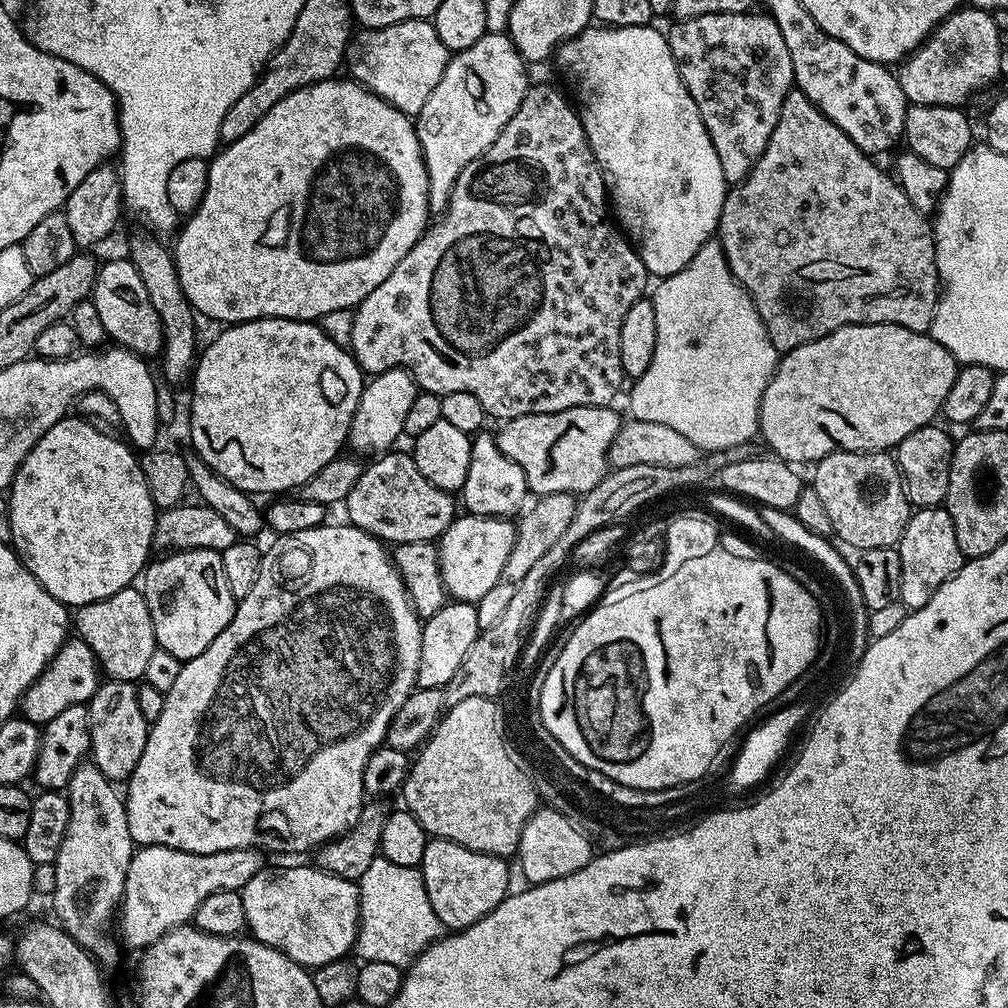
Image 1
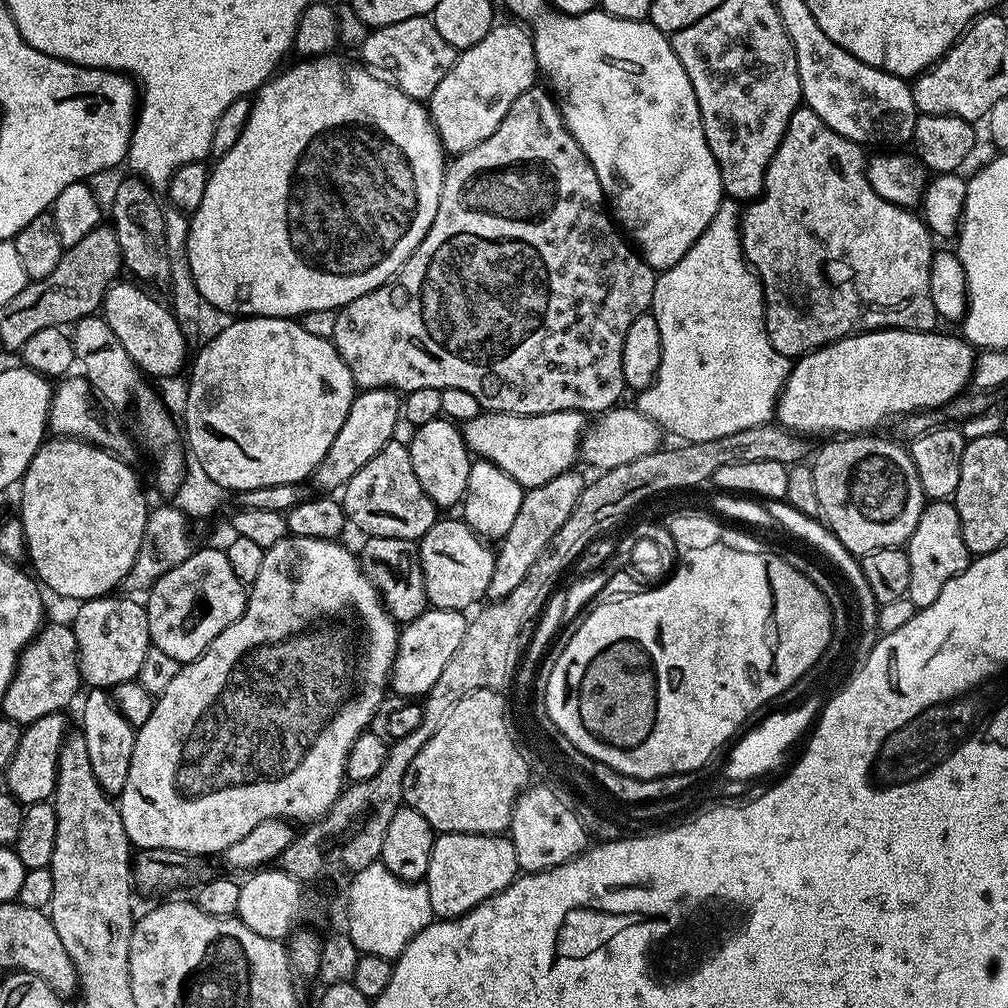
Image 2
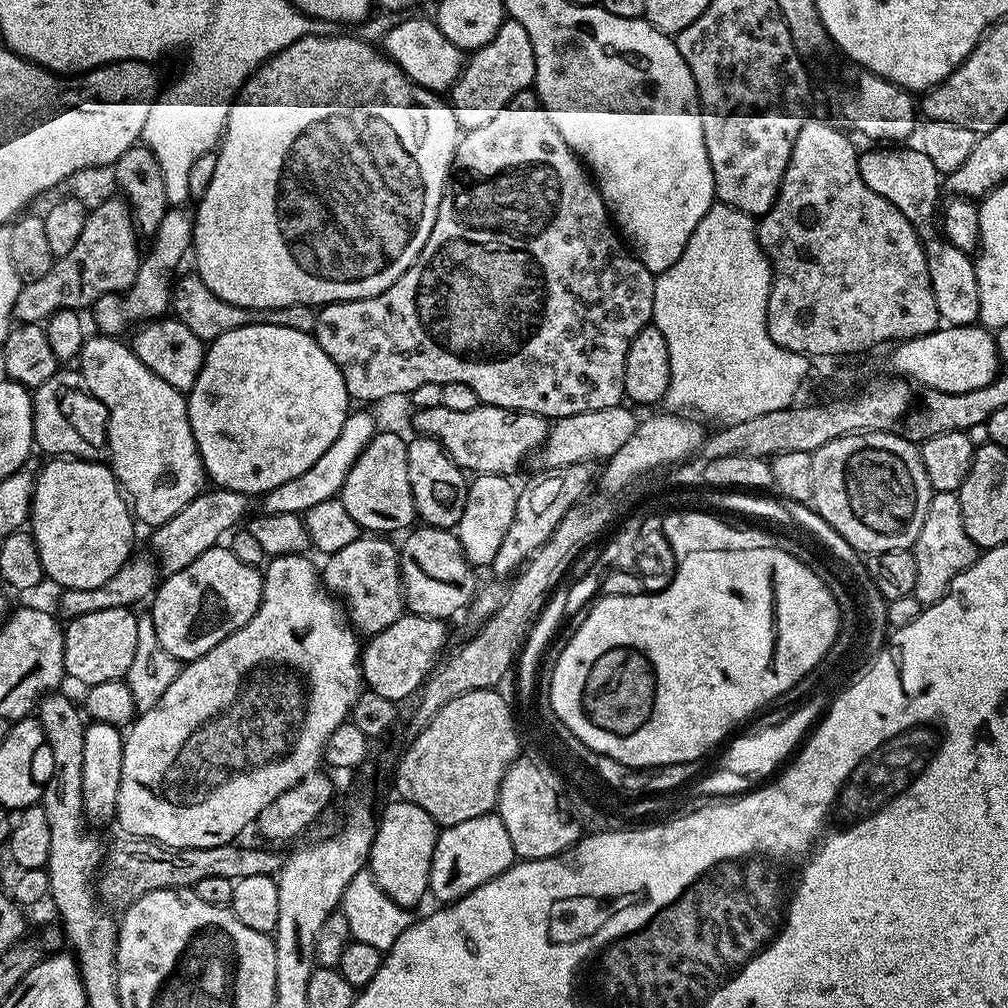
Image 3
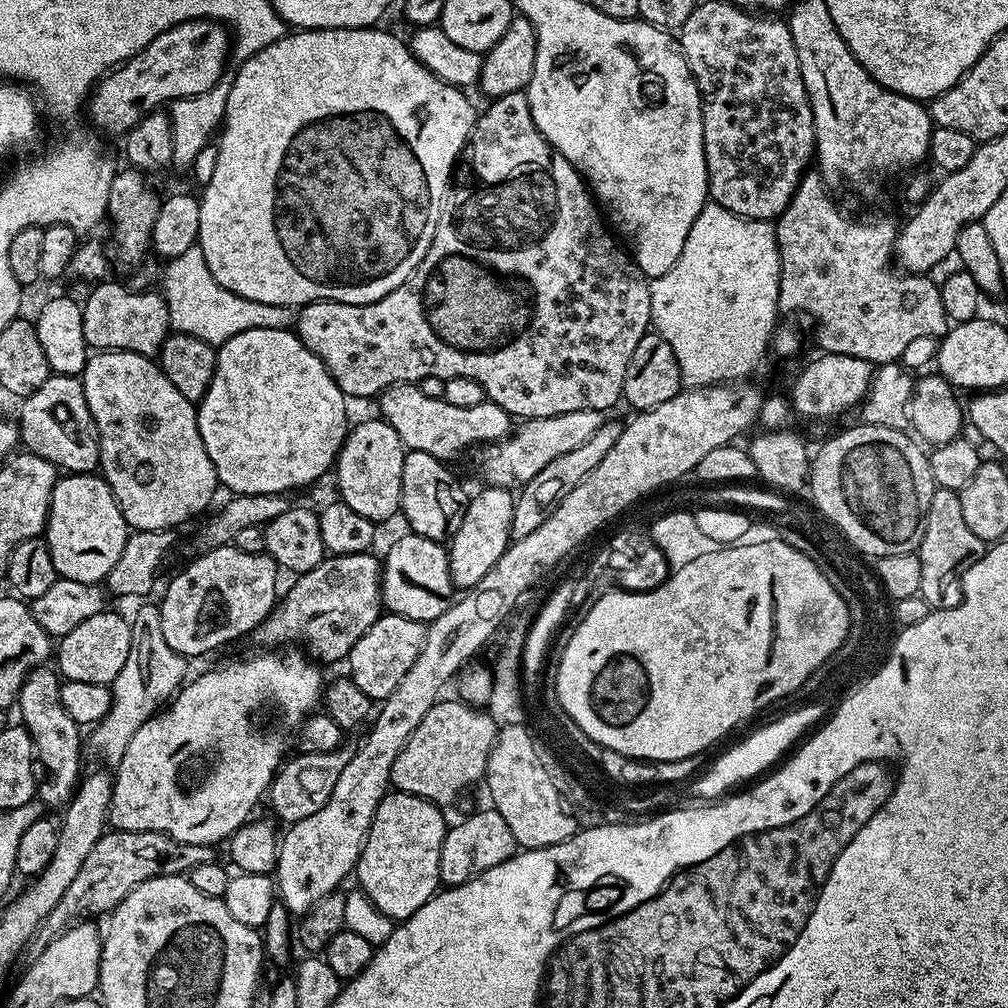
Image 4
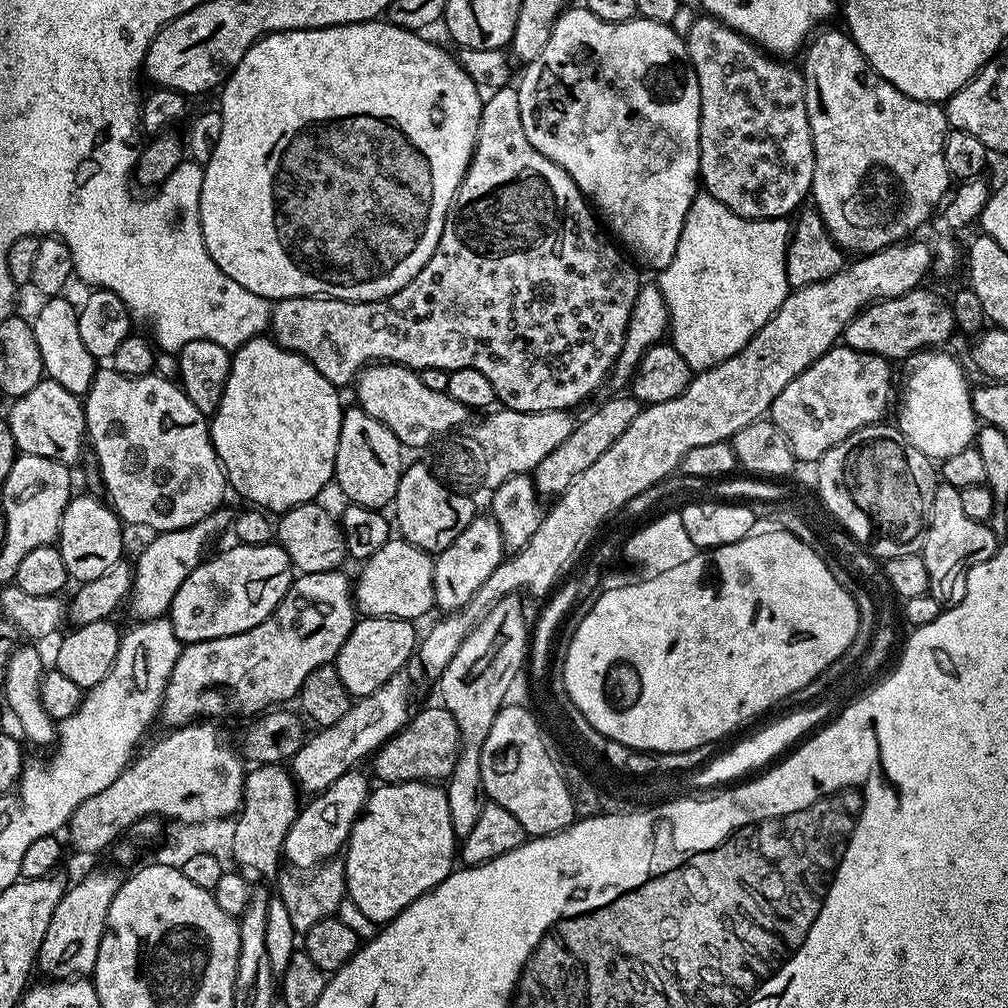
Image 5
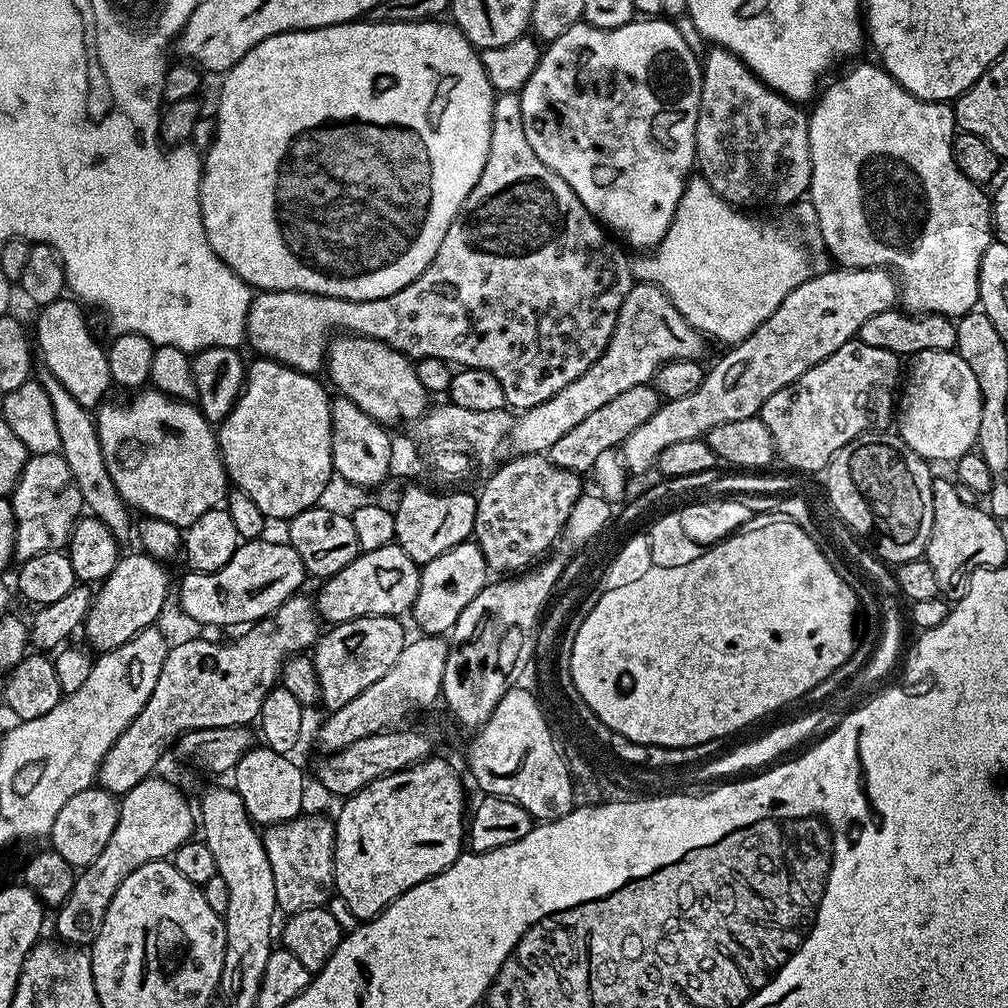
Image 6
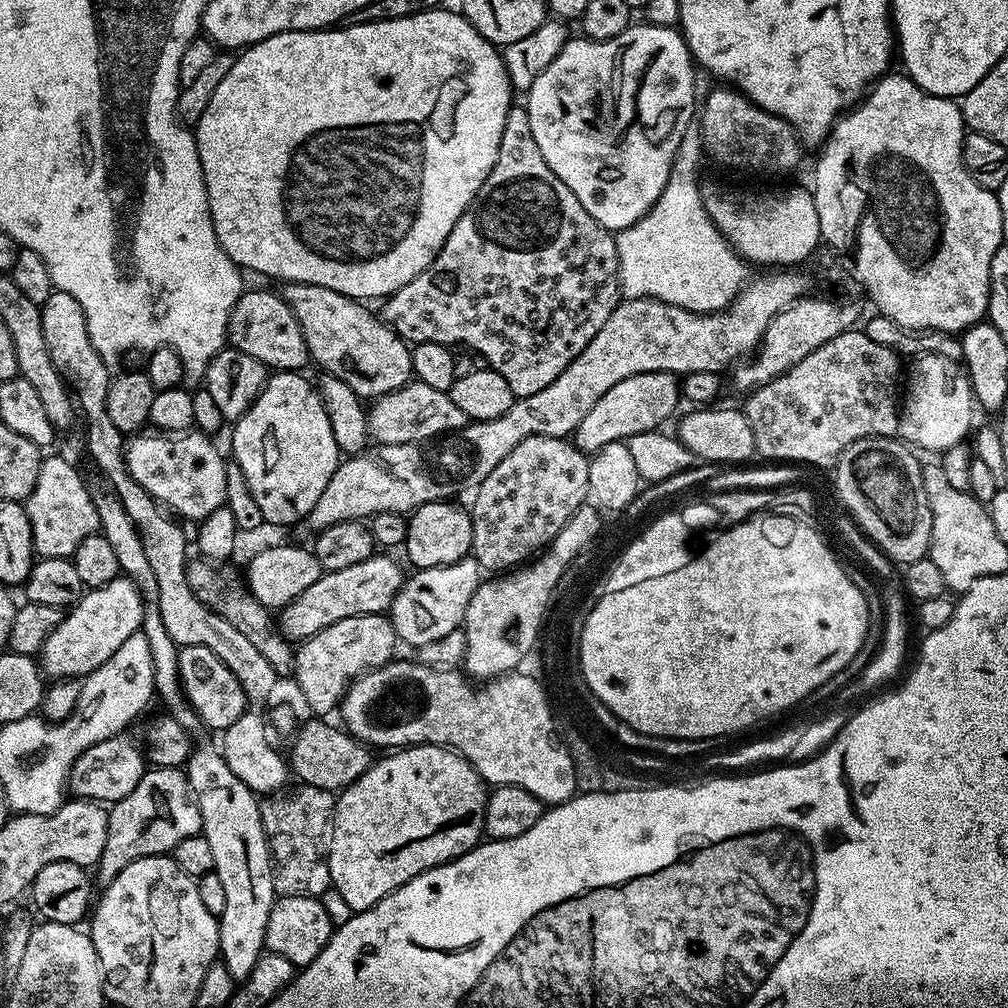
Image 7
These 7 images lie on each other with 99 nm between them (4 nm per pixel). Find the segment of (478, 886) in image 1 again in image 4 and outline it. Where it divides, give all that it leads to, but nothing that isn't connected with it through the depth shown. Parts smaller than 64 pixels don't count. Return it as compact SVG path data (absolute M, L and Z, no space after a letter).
M485 806L481 812L476 810L460 819L464 820L458 821L453 828L451 825L445 831L442 858L438 858L438 874L441 885L444 886L465 884L478 874L506 862L518 851L516 839L506 818L502 818L502 814L498 814L495 808Z

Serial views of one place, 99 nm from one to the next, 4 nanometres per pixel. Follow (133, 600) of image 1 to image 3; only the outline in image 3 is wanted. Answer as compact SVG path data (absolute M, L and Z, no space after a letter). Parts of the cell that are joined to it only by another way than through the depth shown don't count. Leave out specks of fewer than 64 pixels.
M115 608L114 610L94 610L94 614L73 616L64 628L64 671L83 686L98 682L123 680L134 662L134 650L138 650L138 616L132 608Z

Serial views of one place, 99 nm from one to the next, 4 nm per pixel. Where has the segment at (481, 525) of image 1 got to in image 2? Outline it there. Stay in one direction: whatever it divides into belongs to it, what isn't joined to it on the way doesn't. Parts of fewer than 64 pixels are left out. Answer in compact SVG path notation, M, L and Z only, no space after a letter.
M436 519L434 526L430 526L430 530L426 530L424 537L419 540L418 547L422 578L426 582L426 594L431 607L458 612L468 610L471 604L479 605L487 597L496 554L463 519Z

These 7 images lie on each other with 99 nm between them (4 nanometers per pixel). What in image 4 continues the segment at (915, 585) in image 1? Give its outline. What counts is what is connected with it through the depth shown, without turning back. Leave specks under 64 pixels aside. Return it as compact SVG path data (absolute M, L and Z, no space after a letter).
M936 488L930 498L930 510L924 523L922 542L918 555L922 562L922 586L920 595L928 603L929 609L953 608L962 599L960 579L964 571L974 562L984 557L986 541L973 534L970 526L966 526L966 518L962 518L962 506L959 495L945 488Z

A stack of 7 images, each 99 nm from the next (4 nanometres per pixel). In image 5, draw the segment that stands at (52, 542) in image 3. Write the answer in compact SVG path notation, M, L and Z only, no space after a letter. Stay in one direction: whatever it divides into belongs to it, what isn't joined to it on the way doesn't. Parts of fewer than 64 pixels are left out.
M73 495L72 501L66 506L66 514L62 514L58 547L62 554L62 562L66 562L66 570L71 579L76 582L102 578L102 574L108 572L110 566L116 564L122 558L122 552L120 552L122 521L119 516L114 514L113 509L106 506L103 499L101 500L96 496L90 497L89 500L81 500L80 495Z

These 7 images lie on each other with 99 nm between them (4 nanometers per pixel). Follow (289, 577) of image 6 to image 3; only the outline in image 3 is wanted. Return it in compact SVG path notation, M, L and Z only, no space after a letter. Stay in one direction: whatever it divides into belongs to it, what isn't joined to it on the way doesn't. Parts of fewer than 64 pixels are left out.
M227 546L206 550L186 570L164 576L151 597L150 615L158 642L178 661L196 660L254 618L263 589L264 577L257 565L234 558Z

